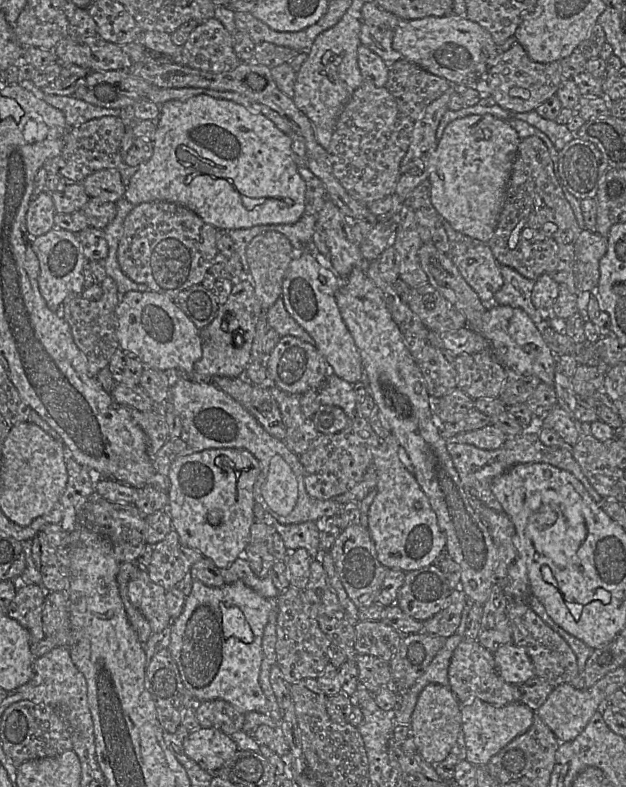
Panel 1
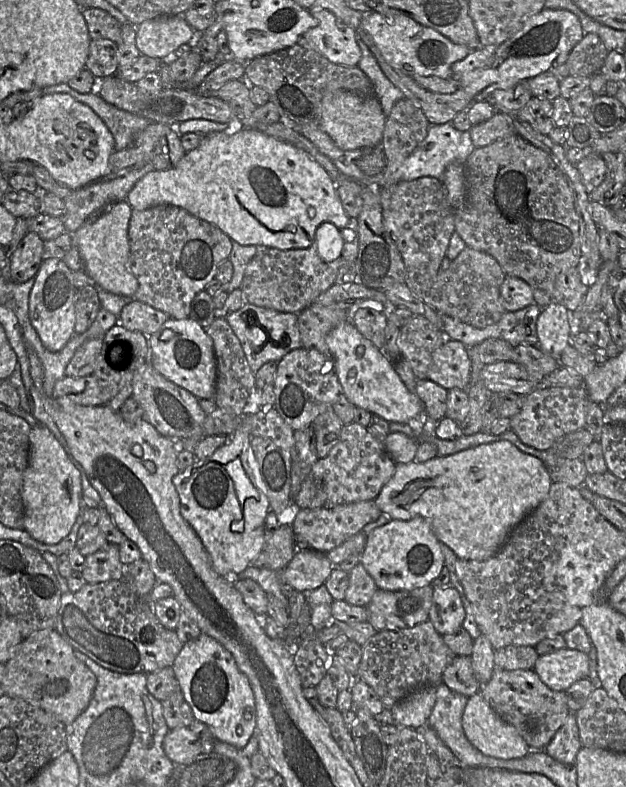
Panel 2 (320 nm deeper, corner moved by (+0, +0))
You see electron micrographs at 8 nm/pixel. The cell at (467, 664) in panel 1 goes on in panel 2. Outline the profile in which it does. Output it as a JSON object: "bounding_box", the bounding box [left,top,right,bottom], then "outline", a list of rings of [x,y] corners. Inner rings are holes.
{"bounding_box":[479,667,570,750],"outline":[[[494,667],[491,679],[480,684],[479,693],[503,720],[517,729],[531,750],[545,749],[570,713],[565,692],[548,688],[531,669],[503,670]]]}

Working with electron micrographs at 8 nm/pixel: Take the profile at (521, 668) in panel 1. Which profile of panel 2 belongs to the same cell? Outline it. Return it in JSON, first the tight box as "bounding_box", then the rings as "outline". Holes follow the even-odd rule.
{"bounding_box":[533,647,589,691],"outline":[[[566,647],[540,655],[533,670],[551,690],[565,691],[576,681],[588,678],[589,656]]]}

